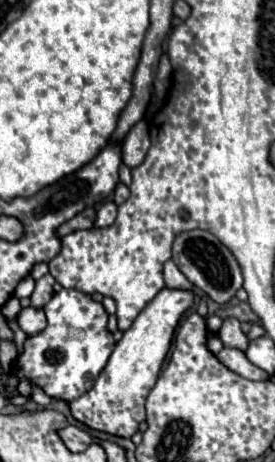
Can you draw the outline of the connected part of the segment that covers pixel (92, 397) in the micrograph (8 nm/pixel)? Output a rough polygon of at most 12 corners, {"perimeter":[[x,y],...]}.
{"perimeter":[[163,288],[115,344],[75,420],[131,438],[193,294]]}

